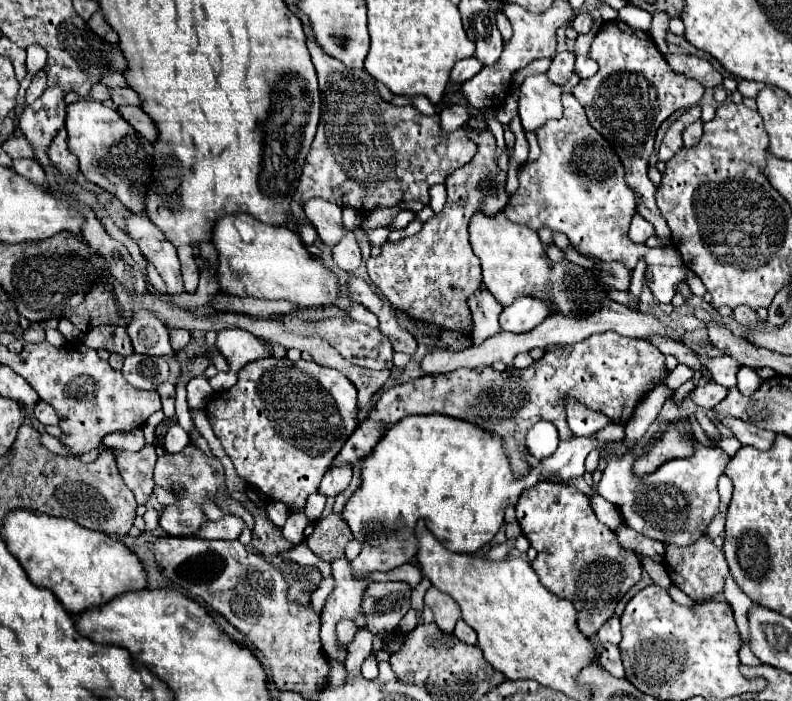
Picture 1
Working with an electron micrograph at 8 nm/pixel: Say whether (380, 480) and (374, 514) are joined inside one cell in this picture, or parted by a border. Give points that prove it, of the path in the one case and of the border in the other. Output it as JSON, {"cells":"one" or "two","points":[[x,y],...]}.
{"cells":"one","points":[[373,497]]}

